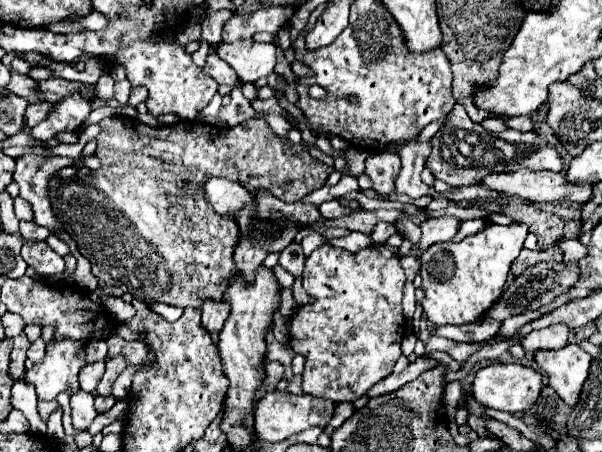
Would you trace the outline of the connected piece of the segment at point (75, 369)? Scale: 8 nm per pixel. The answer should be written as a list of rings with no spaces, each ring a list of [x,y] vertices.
[[[53,338],[47,342],[45,358],[27,372],[27,382],[35,386],[39,400],[55,398],[59,392],[79,390],[77,374],[85,366],[85,358],[79,354],[83,346],[85,342],[71,338]]]

